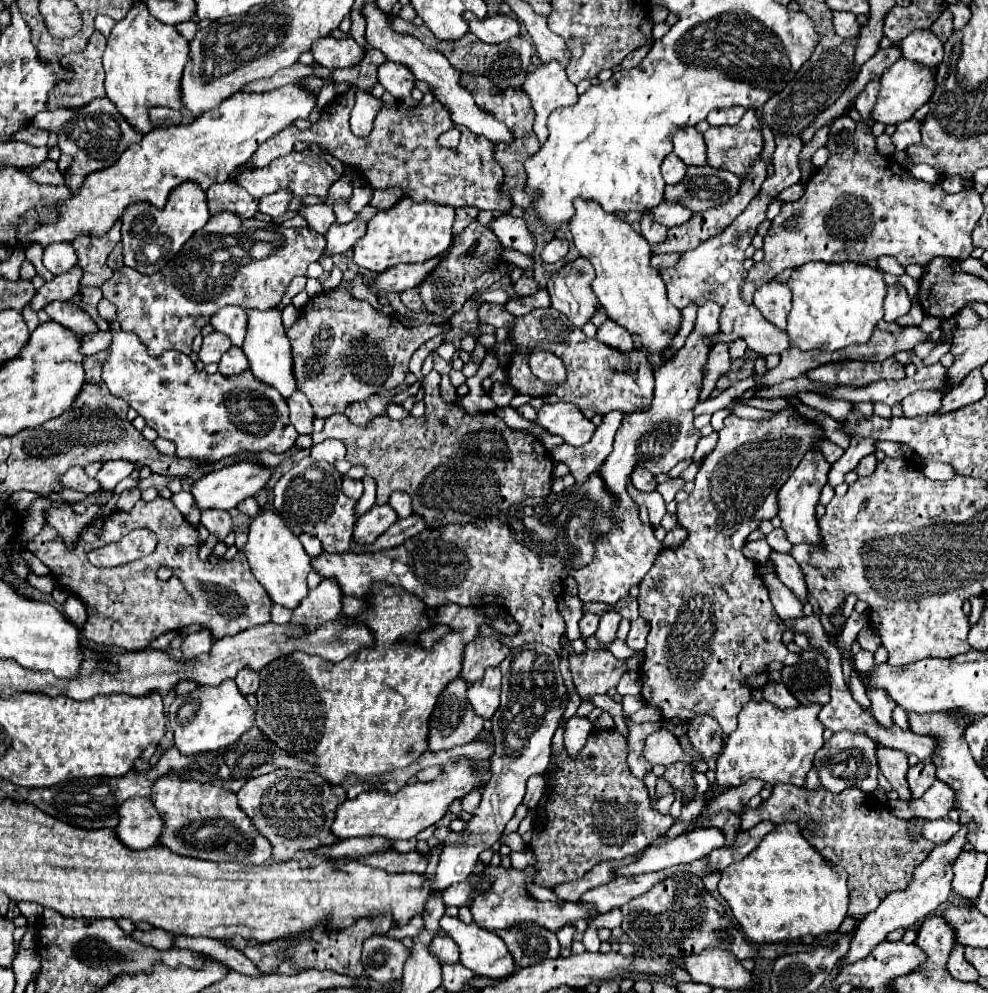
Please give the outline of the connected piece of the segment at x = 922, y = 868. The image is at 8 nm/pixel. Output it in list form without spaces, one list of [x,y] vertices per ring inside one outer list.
[[[962,825],[960,831],[946,843],[946,845],[936,845],[932,849],[932,853],[926,857],[924,863],[920,863],[916,869],[914,869],[914,877],[912,877],[912,883],[908,883],[908,887],[904,891],[892,891],[878,907],[876,911],[868,913],[860,925],[856,927],[854,931],[854,937],[852,937],[852,943],[850,943],[850,951],[842,957],[840,965],[850,965],[854,961],[860,961],[864,957],[868,957],[872,953],[872,949],[882,943],[886,939],[886,935],[898,927],[912,927],[916,921],[924,919],[926,915],[934,913],[942,903],[948,901],[950,897],[950,883],[952,883],[952,863],[956,861],[956,857],[960,855],[964,843],[968,841],[966,839],[966,833],[968,829]]]

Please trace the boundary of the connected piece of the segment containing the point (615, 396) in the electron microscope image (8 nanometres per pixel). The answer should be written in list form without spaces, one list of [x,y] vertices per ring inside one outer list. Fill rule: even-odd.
[[[482,303],[478,309],[480,321],[496,327],[504,327],[508,323],[516,323],[516,327],[510,333],[510,339],[518,347],[518,353],[512,357],[512,363],[508,365],[508,381],[512,387],[516,387],[520,393],[526,393],[530,397],[538,395],[558,395],[560,401],[574,403],[588,419],[594,415],[606,415],[614,409],[620,409],[624,413],[632,413],[638,409],[646,409],[652,403],[652,391],[654,391],[654,369],[650,361],[646,359],[644,351],[630,351],[620,353],[616,349],[610,349],[608,345],[600,343],[598,339],[588,339],[580,333],[578,327],[572,327],[560,311],[548,307],[548,309],[532,309],[528,315],[514,319],[508,315],[504,305],[496,303]],[[534,347],[544,347],[546,351],[552,351],[556,357],[560,357],[566,365],[566,381],[548,387],[530,387],[530,367],[528,367],[528,351]]]

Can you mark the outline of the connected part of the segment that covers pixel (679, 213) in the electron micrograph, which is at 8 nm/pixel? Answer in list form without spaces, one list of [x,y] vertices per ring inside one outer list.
[[[662,201],[656,207],[656,221],[664,227],[676,227],[686,223],[692,217],[692,211],[688,211],[686,207],[682,207],[680,203],[670,203],[670,201]]]

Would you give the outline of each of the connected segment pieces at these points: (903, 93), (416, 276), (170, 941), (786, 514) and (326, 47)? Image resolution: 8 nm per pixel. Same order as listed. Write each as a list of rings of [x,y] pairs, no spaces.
[[[900,59],[896,61],[890,69],[886,69],[880,77],[880,83],[882,83],[882,89],[878,93],[878,99],[876,99],[876,107],[872,109],[872,119],[874,121],[880,121],[884,125],[898,125],[902,121],[908,121],[912,119],[912,115],[924,105],[930,101],[932,93],[934,93],[934,69],[928,69],[920,63],[914,63],[914,61],[908,61],[908,59]]]
[[[438,255],[436,259],[428,259],[428,263],[410,263],[410,265],[390,267],[388,271],[376,275],[374,289],[384,289],[386,293],[390,291],[402,293],[406,289],[418,287],[440,265],[440,259],[444,257]]]
[[[152,929],[152,931],[134,931],[134,939],[138,939],[144,945],[150,945],[154,949],[170,949],[176,941],[176,935],[164,931],[164,929]]]
[[[808,451],[800,461],[800,465],[790,475],[790,479],[778,491],[778,505],[780,505],[778,517],[782,519],[782,529],[786,531],[790,543],[808,543],[816,547],[822,545],[814,507],[818,503],[822,487],[828,481],[828,471],[830,471],[830,465],[824,461],[824,455],[820,451]]]
[[[322,37],[312,45],[312,53],[316,63],[320,63],[322,67],[332,69],[340,69],[340,67],[354,67],[358,65],[364,55],[366,49],[362,45],[358,45],[352,37],[344,37],[344,39],[334,39],[334,37]]]

